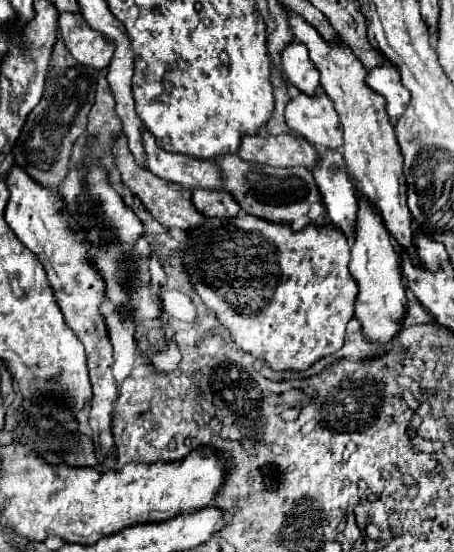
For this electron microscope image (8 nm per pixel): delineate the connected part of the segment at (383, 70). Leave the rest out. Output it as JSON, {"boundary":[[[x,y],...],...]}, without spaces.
{"boundary":[[[390,65],[374,67],[372,71],[368,71],[366,83],[370,89],[374,89],[378,95],[384,97],[386,113],[390,119],[398,119],[406,111],[410,103],[410,91],[402,87],[400,73],[396,71],[396,67]]]}

